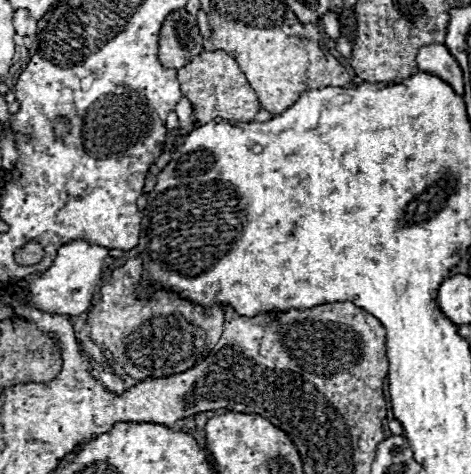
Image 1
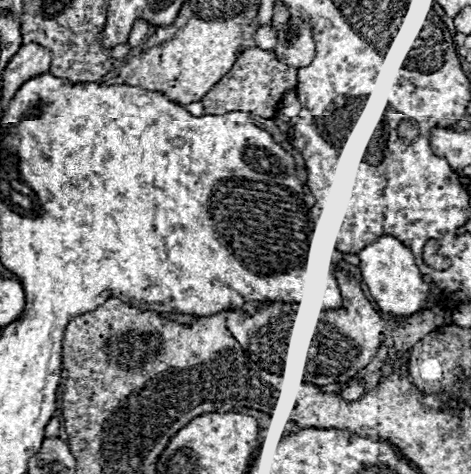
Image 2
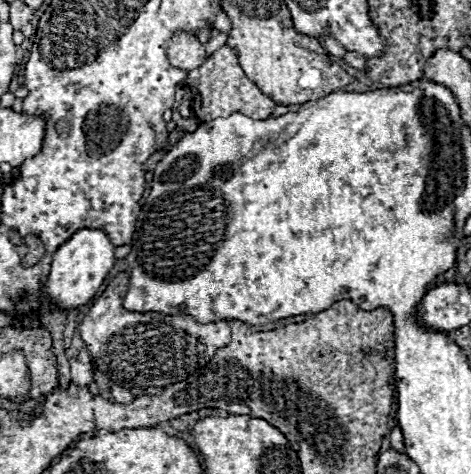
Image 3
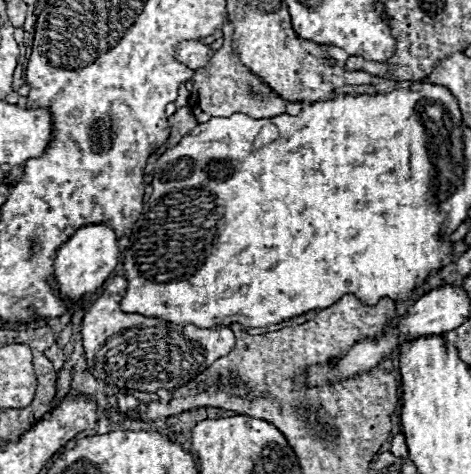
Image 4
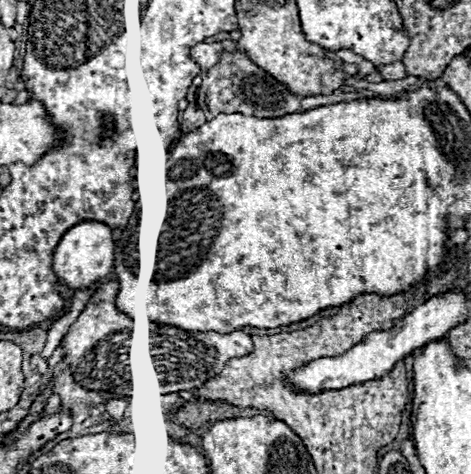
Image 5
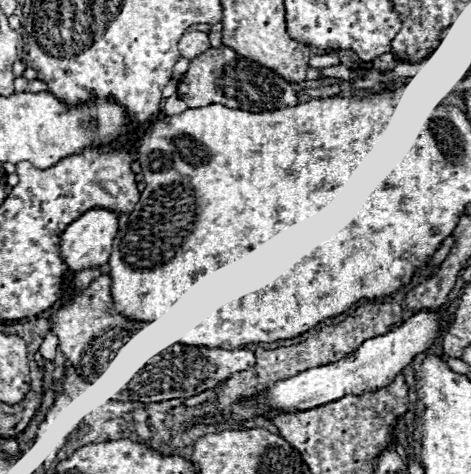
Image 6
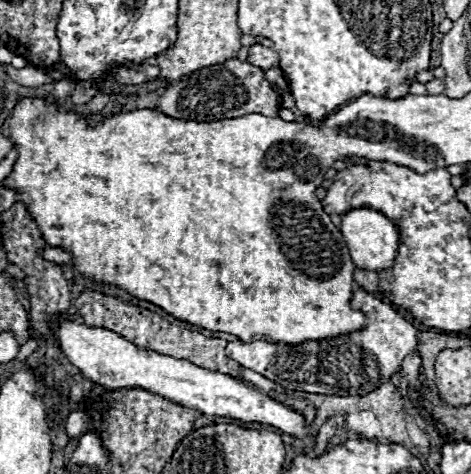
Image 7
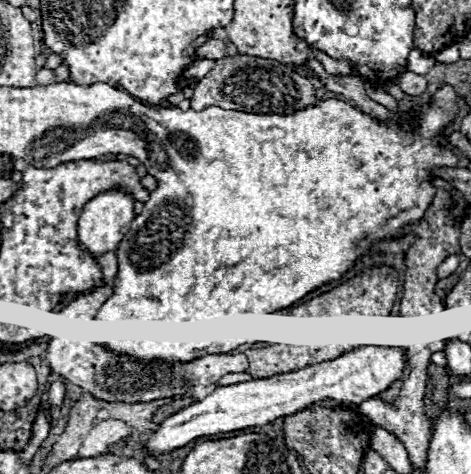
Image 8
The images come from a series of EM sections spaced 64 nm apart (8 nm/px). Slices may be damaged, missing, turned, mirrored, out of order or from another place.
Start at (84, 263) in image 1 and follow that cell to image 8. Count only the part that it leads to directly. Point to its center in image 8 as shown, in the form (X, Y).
(107, 217)

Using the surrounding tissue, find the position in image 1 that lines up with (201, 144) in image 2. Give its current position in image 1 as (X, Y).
(244, 149)

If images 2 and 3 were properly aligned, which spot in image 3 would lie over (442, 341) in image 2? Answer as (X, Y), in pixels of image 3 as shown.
(25, 339)

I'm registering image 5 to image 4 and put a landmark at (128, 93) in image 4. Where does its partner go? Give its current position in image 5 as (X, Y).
(119, 94)

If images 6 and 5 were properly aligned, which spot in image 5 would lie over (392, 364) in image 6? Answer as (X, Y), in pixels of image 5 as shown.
(395, 357)

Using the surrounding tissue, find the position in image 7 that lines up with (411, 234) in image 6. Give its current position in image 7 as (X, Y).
(67, 226)

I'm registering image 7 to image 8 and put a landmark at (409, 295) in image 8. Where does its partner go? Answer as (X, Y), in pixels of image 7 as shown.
(61, 307)

